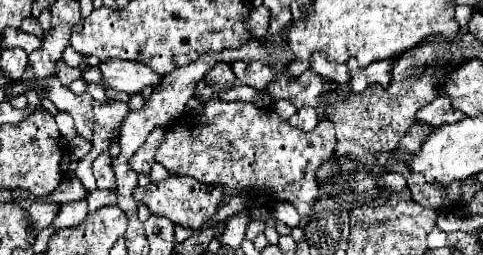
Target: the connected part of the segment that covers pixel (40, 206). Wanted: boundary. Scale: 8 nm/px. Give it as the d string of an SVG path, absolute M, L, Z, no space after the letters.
M16 200L16 204L26 206L26 210L32 214L32 222L36 224L36 232L44 230L46 226L52 224L52 220L56 218L56 206L54 202L24 202L24 200Z

